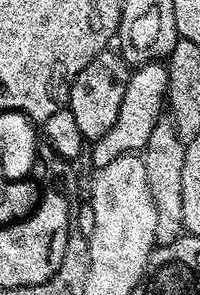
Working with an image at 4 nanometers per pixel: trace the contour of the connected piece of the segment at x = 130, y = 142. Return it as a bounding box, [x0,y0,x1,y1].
[89,62,169,170]

